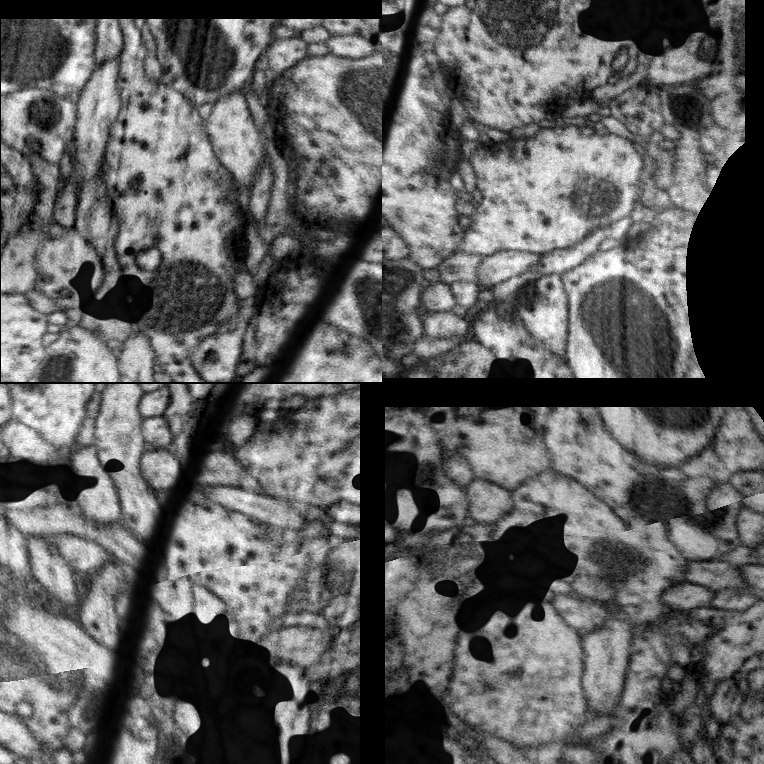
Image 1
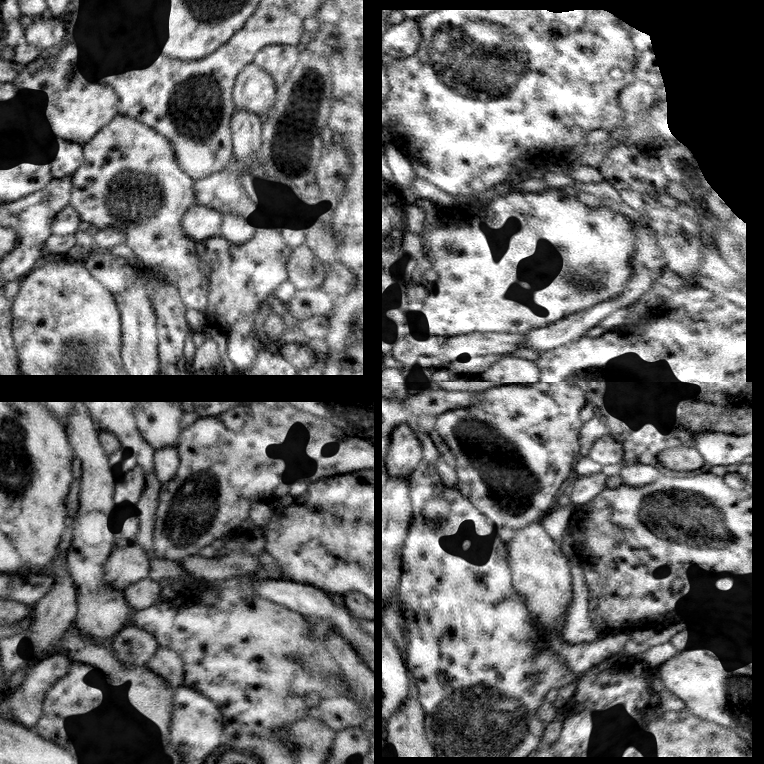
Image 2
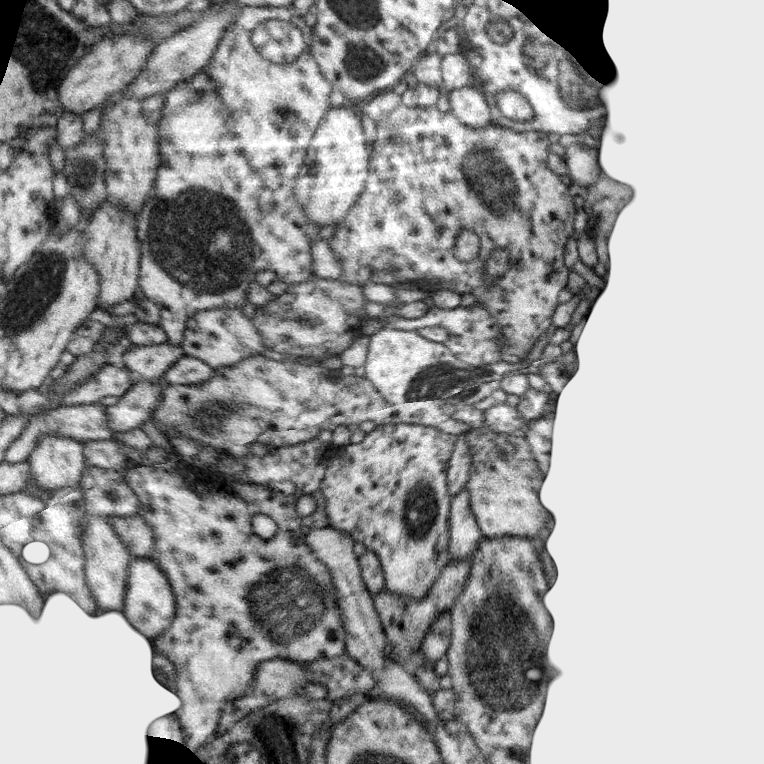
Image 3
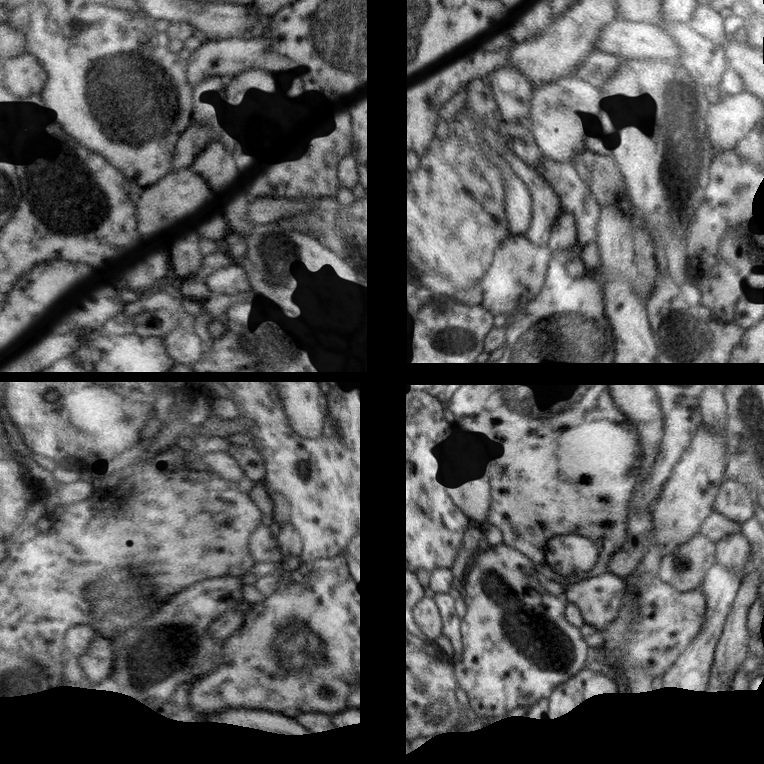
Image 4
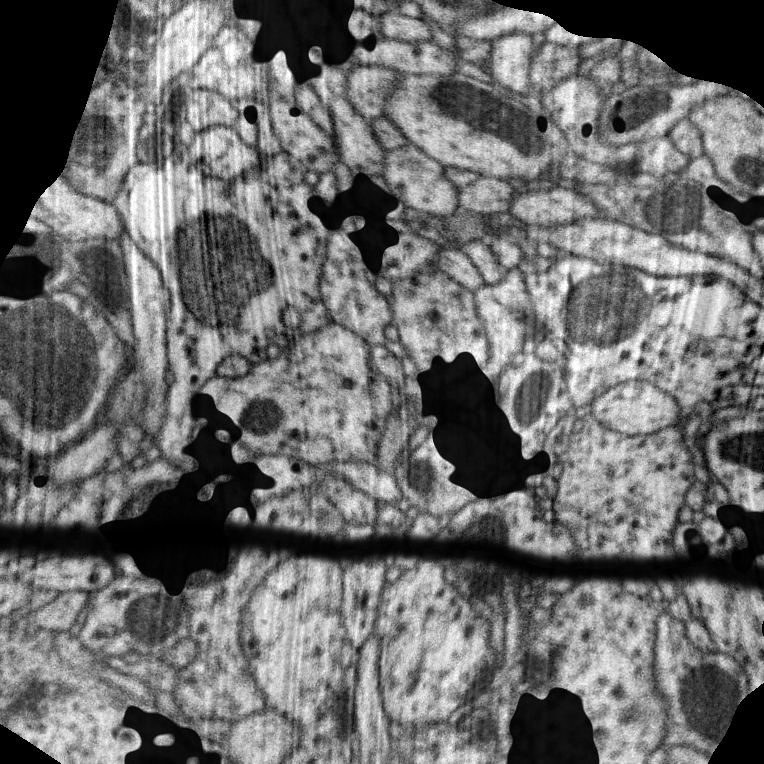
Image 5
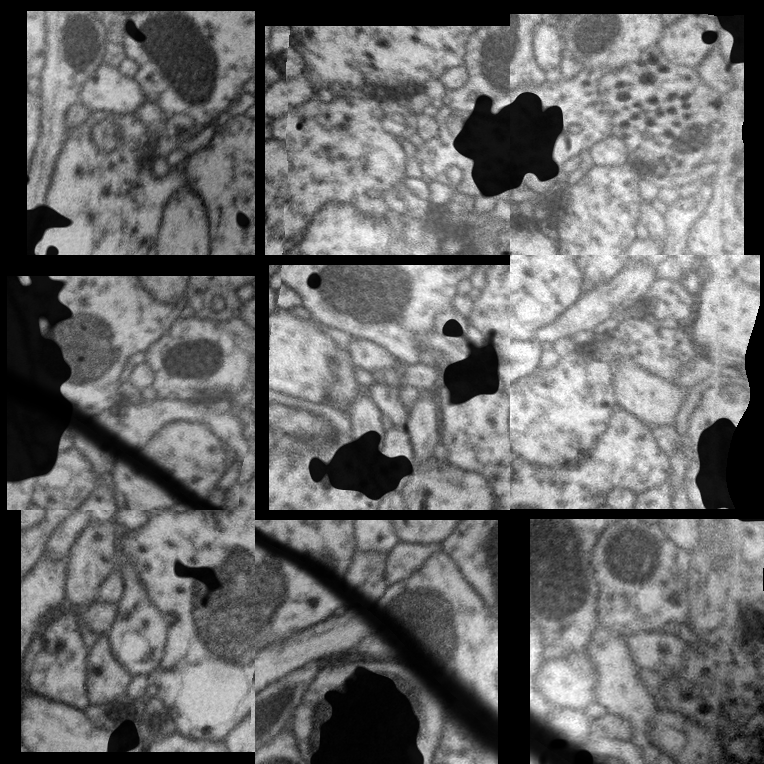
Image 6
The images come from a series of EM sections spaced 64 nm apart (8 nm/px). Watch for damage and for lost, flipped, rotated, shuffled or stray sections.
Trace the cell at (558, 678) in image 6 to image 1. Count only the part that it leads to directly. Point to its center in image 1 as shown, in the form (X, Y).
(686, 596)

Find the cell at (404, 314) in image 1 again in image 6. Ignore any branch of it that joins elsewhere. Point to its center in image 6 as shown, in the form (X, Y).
(292, 357)

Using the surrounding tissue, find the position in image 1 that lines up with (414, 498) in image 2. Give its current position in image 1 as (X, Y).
(117, 93)

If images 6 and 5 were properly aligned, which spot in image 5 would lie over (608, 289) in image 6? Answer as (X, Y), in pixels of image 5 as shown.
(382, 744)

